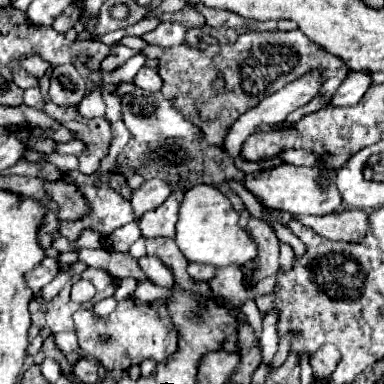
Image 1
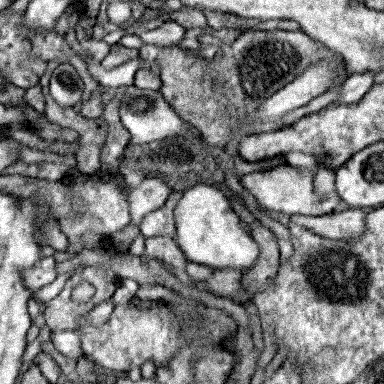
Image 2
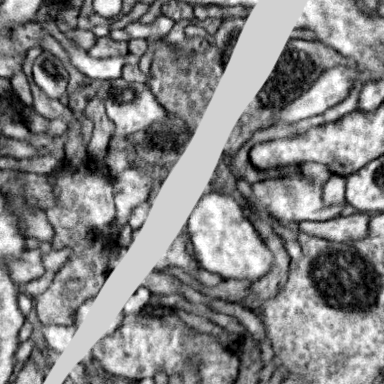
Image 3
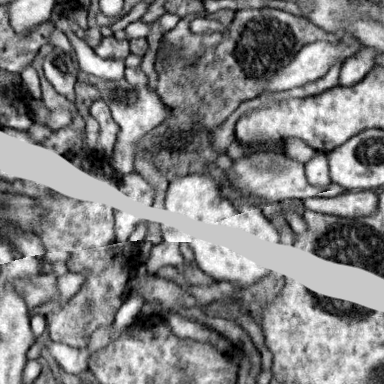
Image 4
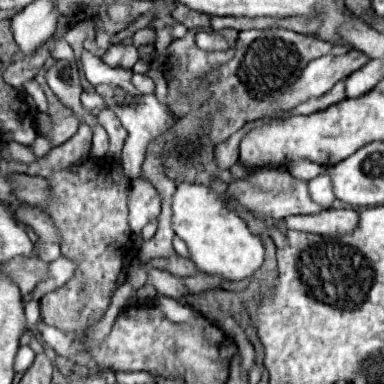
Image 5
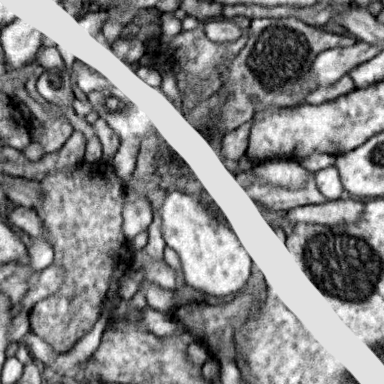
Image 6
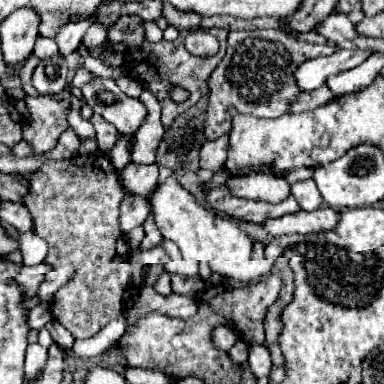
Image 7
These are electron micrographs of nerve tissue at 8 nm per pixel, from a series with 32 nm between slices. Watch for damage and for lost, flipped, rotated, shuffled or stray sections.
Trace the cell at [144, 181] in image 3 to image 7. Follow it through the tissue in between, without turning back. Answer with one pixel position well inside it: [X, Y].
[134, 211]

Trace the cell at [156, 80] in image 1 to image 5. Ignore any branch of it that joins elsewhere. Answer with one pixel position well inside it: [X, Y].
[143, 83]

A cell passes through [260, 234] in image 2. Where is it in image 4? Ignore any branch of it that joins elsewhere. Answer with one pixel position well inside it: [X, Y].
[256, 299]

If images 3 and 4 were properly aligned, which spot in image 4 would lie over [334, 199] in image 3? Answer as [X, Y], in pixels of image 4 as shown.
[319, 177]

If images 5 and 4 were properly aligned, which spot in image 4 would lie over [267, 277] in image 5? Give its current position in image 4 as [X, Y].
[274, 287]

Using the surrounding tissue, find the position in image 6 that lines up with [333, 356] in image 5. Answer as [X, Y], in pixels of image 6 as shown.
[322, 368]

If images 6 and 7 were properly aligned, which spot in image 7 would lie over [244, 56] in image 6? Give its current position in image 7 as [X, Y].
[221, 69]

